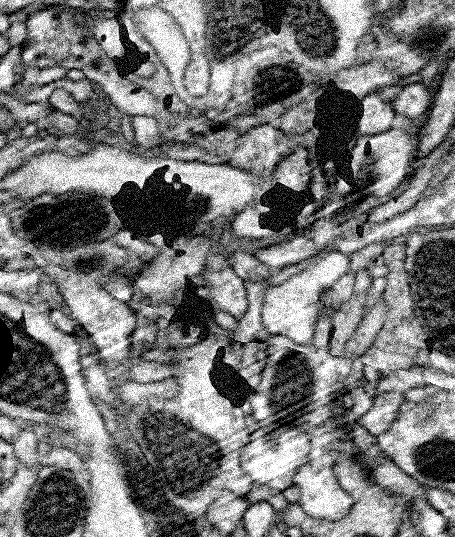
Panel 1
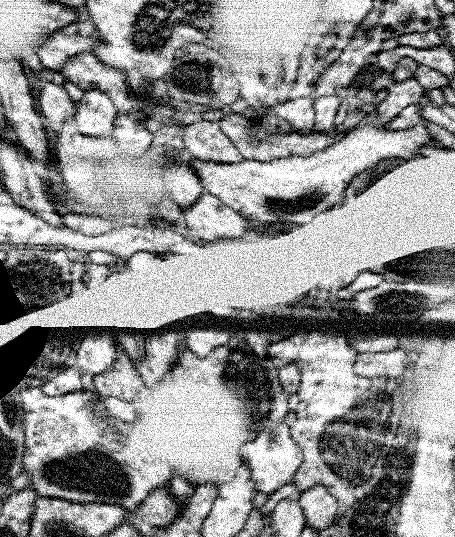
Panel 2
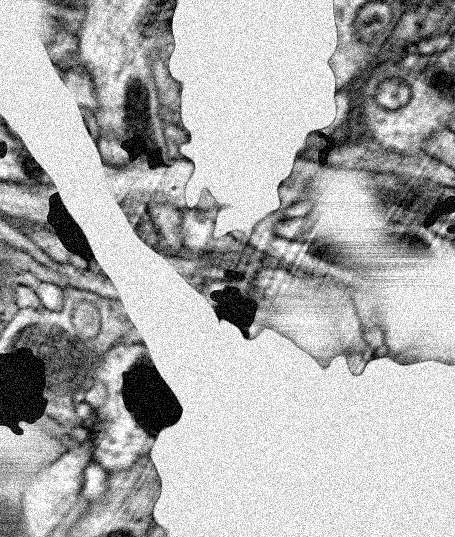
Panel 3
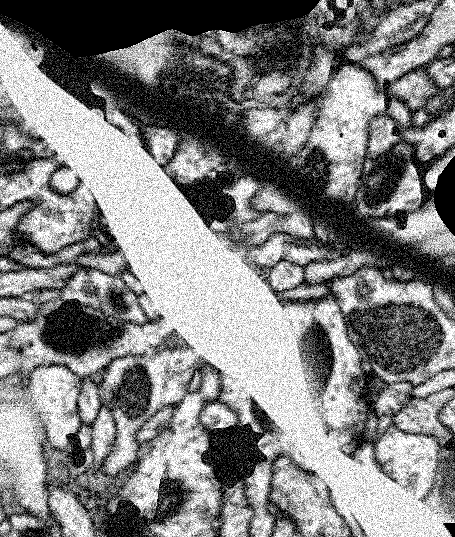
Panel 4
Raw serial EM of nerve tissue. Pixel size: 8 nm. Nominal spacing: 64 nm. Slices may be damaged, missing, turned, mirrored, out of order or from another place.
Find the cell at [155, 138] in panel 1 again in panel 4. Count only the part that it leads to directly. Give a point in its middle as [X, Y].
[162, 141]

